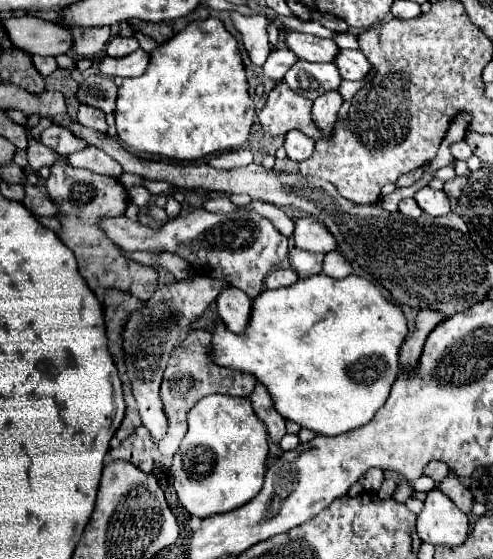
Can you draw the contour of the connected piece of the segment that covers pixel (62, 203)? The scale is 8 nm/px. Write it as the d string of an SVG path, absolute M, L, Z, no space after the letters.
M65 157L51 167L51 175L45 181L45 189L53 205L57 207L55 219L61 223L57 237L75 251L75 259L79 265L81 277L87 281L89 289L101 293L105 289L119 289L129 291L141 301L147 301L157 287L157 269L141 265L133 259L127 259L101 229L101 221L105 217L121 217L129 205L127 189L113 177L97 175L85 169L73 169L65 163Z

